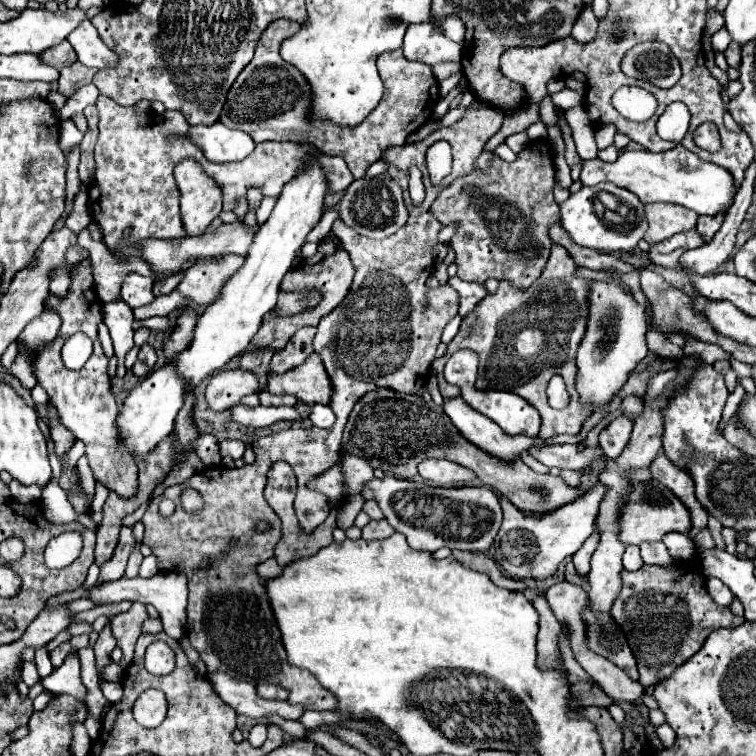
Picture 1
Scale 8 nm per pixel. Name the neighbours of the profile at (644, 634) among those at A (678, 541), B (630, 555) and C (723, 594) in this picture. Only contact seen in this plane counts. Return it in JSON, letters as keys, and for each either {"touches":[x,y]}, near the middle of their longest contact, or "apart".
{"A":{"touches":[687,558]},"B":{"touches":[632,570]},"C":{"touches":[712,597]}}

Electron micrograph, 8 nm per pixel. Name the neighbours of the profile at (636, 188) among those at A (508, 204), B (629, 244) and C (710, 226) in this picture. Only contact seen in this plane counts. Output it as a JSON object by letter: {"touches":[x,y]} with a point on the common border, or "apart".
{"A":"apart","B":{"touches":[617,185]},"C":{"touches":[711,216]}}

